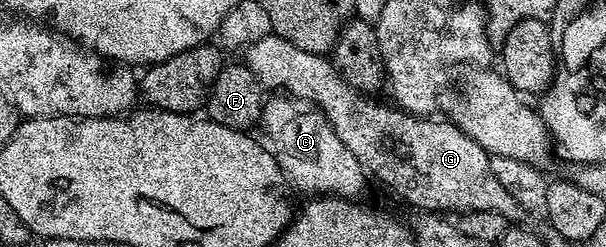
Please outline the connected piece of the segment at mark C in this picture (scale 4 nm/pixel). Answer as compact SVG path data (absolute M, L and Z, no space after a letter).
M273 96L261 111L260 125L265 126L266 136L273 141L272 149L276 151L277 162L285 171L288 181L296 189L298 186L305 196L332 196L350 200L362 197L360 194L365 190L367 172L359 160L355 160L355 155L347 152L347 144L335 136L335 128L331 128L320 108L302 98Z

